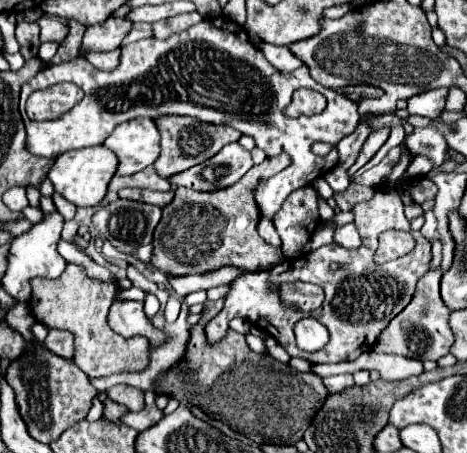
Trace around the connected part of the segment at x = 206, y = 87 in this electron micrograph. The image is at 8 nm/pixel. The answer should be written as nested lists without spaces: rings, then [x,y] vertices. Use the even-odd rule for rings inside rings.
[[[226,16],[204,18],[200,24],[194,24],[186,32],[174,34],[168,40],[146,38],[122,46],[120,66],[112,72],[96,70],[84,58],[48,66],[22,86],[20,112],[26,124],[28,152],[44,158],[56,158],[68,150],[102,144],[118,124],[138,116],[156,118],[162,114],[184,114],[210,124],[230,124],[242,134],[252,136],[266,156],[278,156],[282,152],[290,156],[290,166],[286,168],[288,172],[278,172],[274,178],[258,184],[254,192],[258,208],[270,218],[280,210],[292,190],[308,186],[312,180],[324,176],[338,164],[336,144],[346,134],[352,134],[360,120],[356,104],[344,94],[328,90],[312,80],[306,64],[288,74],[276,72],[262,52],[248,40],[246,30]],[[58,82],[78,84],[84,90],[82,102],[52,122],[30,120],[22,106],[26,98],[34,90],[50,88]],[[298,88],[310,88],[324,94],[328,100],[326,110],[316,116],[286,116],[284,110]],[[312,142],[328,142],[334,148],[330,154],[320,158],[310,152]]]

